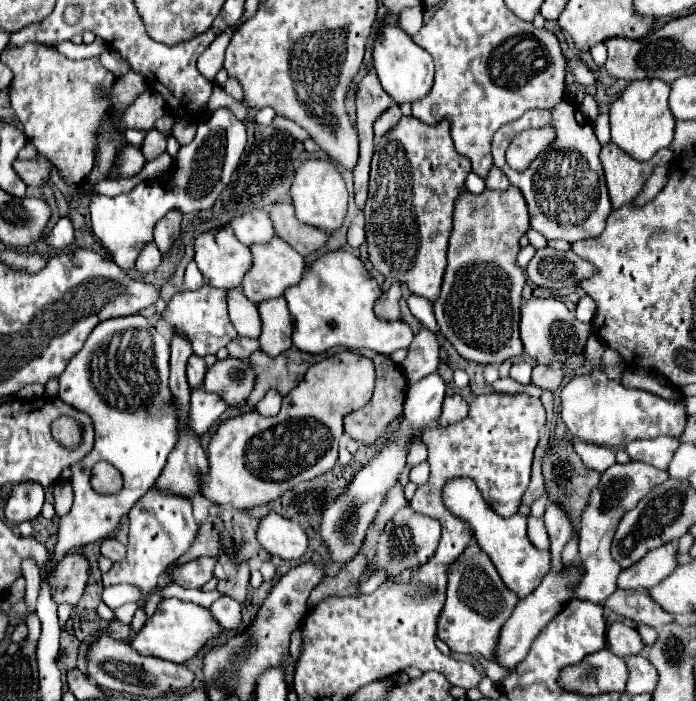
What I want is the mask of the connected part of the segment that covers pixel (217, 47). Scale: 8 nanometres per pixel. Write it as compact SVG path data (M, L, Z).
M227 28L225 32L221 32L221 36L217 36L217 40L213 40L213 44L201 54L201 58L197 62L197 68L207 80L215 80L215 74L223 68L225 48L227 48L235 30L237 28Z

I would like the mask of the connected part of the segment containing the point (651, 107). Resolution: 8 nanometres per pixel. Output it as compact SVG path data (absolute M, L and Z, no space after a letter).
M635 80L631 82L611 104L609 116L611 116L611 142L617 144L621 150L625 150L629 156L637 158L637 160L649 160L657 150L661 148L669 148L671 140L673 140L673 130L675 130L675 118L669 112L669 92L671 92L671 84L663 82L663 80Z

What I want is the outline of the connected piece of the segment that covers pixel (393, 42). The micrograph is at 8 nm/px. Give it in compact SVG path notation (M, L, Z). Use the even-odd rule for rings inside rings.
M385 26L373 48L373 66L377 70L383 90L393 98L397 106L413 104L413 100L423 100L433 88L433 60L429 52L419 48L411 36L407 36L401 26Z

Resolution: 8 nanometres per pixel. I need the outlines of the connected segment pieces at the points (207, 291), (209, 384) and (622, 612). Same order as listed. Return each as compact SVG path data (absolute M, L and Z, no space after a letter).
M205 284L201 290L195 290L195 292L185 290L181 294L175 294L163 314L163 320L167 320L175 332L181 332L191 340L193 352L197 356L215 354L219 348L227 346L233 338L237 338L237 332L227 312L227 290L213 288L209 284Z
M229 356L207 368L203 388L207 392L219 394L229 408L241 410L247 406L247 398L255 380L257 374L253 368L249 368L249 360L237 360Z
M615 590L613 596L609 596L605 600L603 608L609 612L615 612L619 616L625 616L633 622L647 624L653 628L661 628L675 620L675 616L665 612L661 606L657 606L657 602L647 592Z

